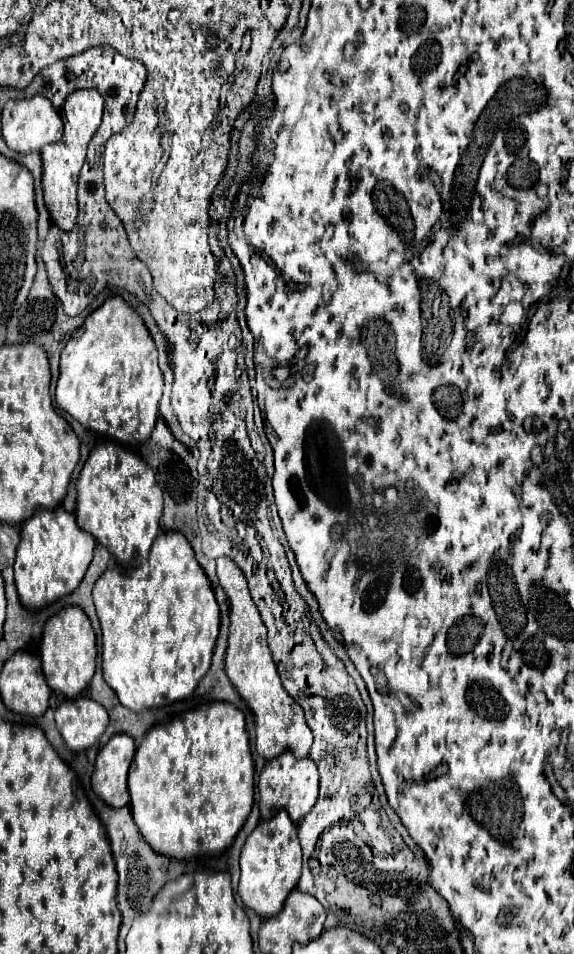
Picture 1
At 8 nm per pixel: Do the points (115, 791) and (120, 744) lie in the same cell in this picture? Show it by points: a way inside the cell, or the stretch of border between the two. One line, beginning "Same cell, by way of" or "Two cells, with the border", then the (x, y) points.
Same cell, by way of (114, 788)

